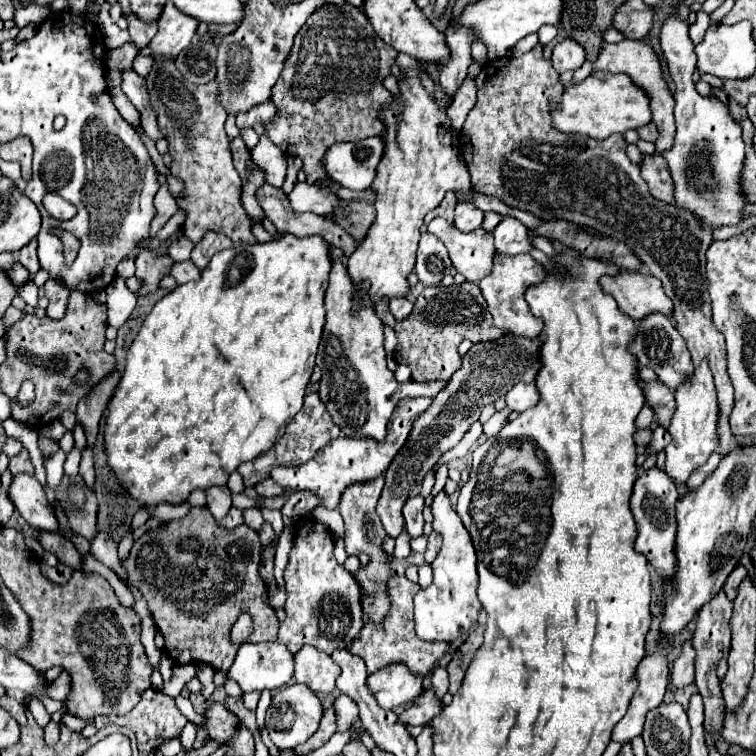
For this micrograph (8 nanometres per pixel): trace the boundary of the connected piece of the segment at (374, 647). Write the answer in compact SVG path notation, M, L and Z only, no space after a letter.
M404 575L402 577L392 577L390 579L390 599L392 599L392 609L384 621L384 625L376 627L372 623L366 623L358 637L352 641L350 651L366 661L366 667L370 673L376 673L378 669L384 669L392 663L404 663L414 675L426 677L434 665L448 653L450 643L438 643L438 641L422 641L418 639L414 631L414 595L420 591L418 583L408 581Z

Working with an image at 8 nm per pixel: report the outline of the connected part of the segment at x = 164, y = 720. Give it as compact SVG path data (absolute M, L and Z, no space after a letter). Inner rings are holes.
M148 689L144 691L140 703L126 717L118 717L118 721L124 721L124 727L134 731L138 743L148 743L140 745L140 753L150 753L164 741L180 737L188 719L178 711L172 697ZM150 743L156 745L152 747Z

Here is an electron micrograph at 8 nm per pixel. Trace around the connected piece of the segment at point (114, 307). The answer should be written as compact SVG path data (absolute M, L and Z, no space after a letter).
M116 277L106 287L106 307L108 307L108 325L120 329L136 307L136 295L124 285L122 277Z

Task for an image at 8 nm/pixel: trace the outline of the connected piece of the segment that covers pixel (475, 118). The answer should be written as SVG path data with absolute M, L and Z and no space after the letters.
M536 45L522 57L502 57L494 59L482 67L482 73L476 79L478 85L478 101L470 109L466 123L460 131L462 135L462 155L468 165L472 187L480 193L498 197L512 209L522 209L534 213L542 219L568 219L576 225L586 225L596 229L602 235L624 241L636 255L644 261L646 269L664 283L666 295L674 301L674 321L676 329L684 337L688 351L692 355L694 365L700 365L704 359L708 361L714 383L718 389L718 451L720 455L732 453L742 445L736 441L728 427L728 415L732 413L734 391L728 379L726 355L724 355L724 337L712 323L712 309L708 297L708 281L706 281L706 251L712 243L712 233L700 227L700 221L688 211L660 203L654 199L640 177L640 167L632 163L626 155L624 135L610 135L604 141L590 139L586 135L566 135L550 125L550 99L558 101L562 97L564 85L560 83L560 73L552 67L548 59L542 57L542 45Z

